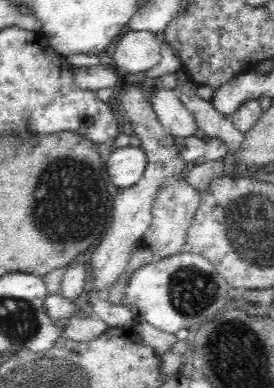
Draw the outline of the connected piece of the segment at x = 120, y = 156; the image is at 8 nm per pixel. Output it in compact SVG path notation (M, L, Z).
M131 145L113 150L105 164L105 177L118 188L132 187L144 174L147 155L141 147Z

